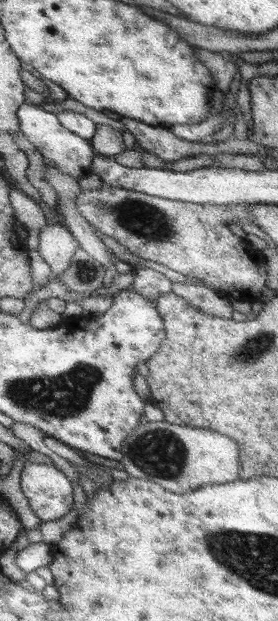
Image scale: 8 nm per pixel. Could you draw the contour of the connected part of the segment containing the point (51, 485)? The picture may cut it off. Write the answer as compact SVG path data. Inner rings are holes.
M26 463L23 491L42 522L57 521L68 516L76 504L74 482L56 465Z

